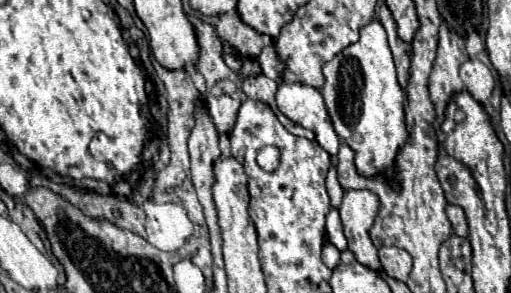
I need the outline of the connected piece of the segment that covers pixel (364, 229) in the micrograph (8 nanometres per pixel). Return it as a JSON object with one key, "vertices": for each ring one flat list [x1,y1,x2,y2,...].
{"vertices":[[346,191,340,205,340,219,344,225,344,235,348,239,348,249,364,265,376,273,382,271,378,259,378,249,368,237,368,229,378,211,378,197,370,191]]}

